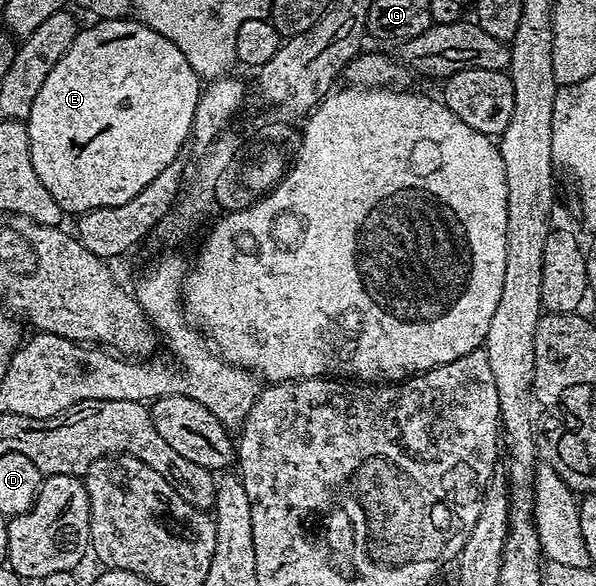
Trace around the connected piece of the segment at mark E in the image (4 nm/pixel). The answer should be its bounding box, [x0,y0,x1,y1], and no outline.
[26,19,201,214]

